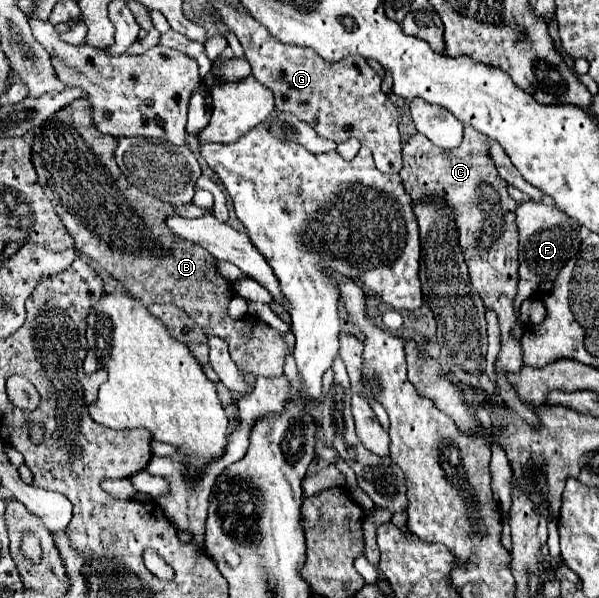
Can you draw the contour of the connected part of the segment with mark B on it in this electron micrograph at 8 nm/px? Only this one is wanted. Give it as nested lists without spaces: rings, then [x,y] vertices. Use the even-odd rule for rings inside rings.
[[[75,99],[67,107],[59,109],[51,119],[47,119],[37,131],[33,141],[33,165],[39,175],[39,183],[43,185],[45,195],[53,203],[59,219],[63,221],[65,229],[75,241],[77,251],[93,259],[101,269],[105,269],[115,281],[119,281],[127,293],[143,301],[143,305],[151,303],[173,303],[175,307],[183,309],[195,323],[203,327],[205,333],[217,335],[229,345],[229,353],[233,361],[239,365],[241,371],[249,371],[253,375],[263,377],[281,377],[285,355],[289,351],[283,337],[271,329],[271,327],[259,327],[255,321],[247,325],[243,319],[233,321],[227,315],[227,303],[231,301],[231,285],[225,281],[215,267],[215,259],[199,245],[193,245],[189,241],[177,241],[173,233],[165,227],[165,217],[169,215],[181,215],[181,217],[201,217],[205,209],[199,209],[195,205],[183,205],[179,209],[173,209],[171,205],[157,201],[153,195],[141,193],[137,187],[133,187],[121,173],[121,169],[115,165],[115,151],[117,139],[111,135],[103,135],[97,131],[91,119],[91,103],[83,99]]]

